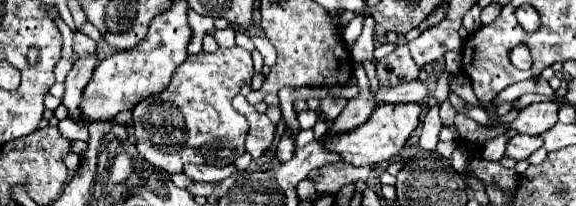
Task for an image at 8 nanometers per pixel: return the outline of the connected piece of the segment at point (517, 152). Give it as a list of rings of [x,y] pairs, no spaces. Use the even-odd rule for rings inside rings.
[[[517,134],[509,140],[507,144],[507,154],[513,156],[515,160],[525,160],[529,158],[535,150],[543,146],[543,140],[539,136],[527,136],[527,134]]]

